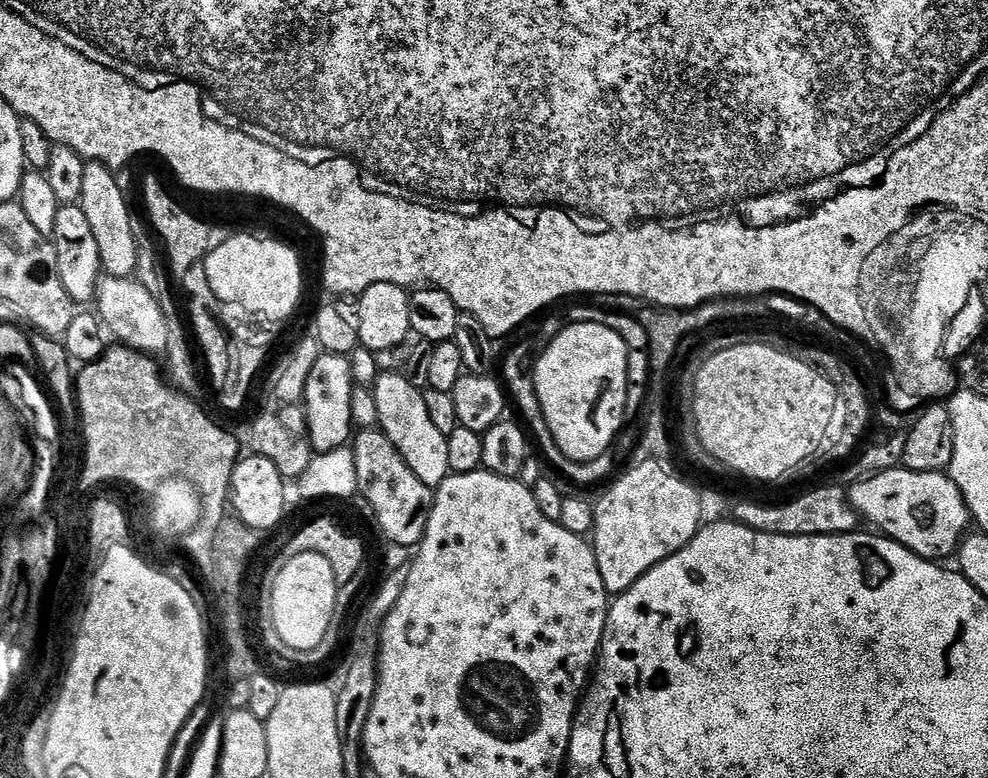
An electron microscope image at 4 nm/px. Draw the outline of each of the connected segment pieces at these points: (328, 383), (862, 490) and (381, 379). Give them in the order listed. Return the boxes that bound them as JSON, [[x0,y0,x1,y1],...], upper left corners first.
[[304,353,354,454],[847,467,970,561],[374,372,450,490]]

